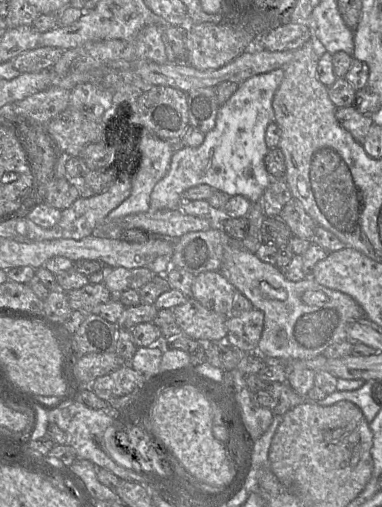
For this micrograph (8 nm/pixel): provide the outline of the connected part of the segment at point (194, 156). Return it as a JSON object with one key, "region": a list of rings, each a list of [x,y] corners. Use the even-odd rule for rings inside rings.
{"region":[[[278,68],[268,73],[252,76],[240,83],[232,97],[219,107],[215,127],[205,134],[203,143],[198,147],[185,146],[174,152],[168,173],[152,190],[150,211],[180,209],[183,192],[201,184],[209,185],[229,196],[244,196],[251,203],[256,203],[262,199],[265,190],[273,180],[264,162],[264,158],[269,151],[265,141],[266,129],[275,119],[272,101],[283,77],[284,69]]]}

